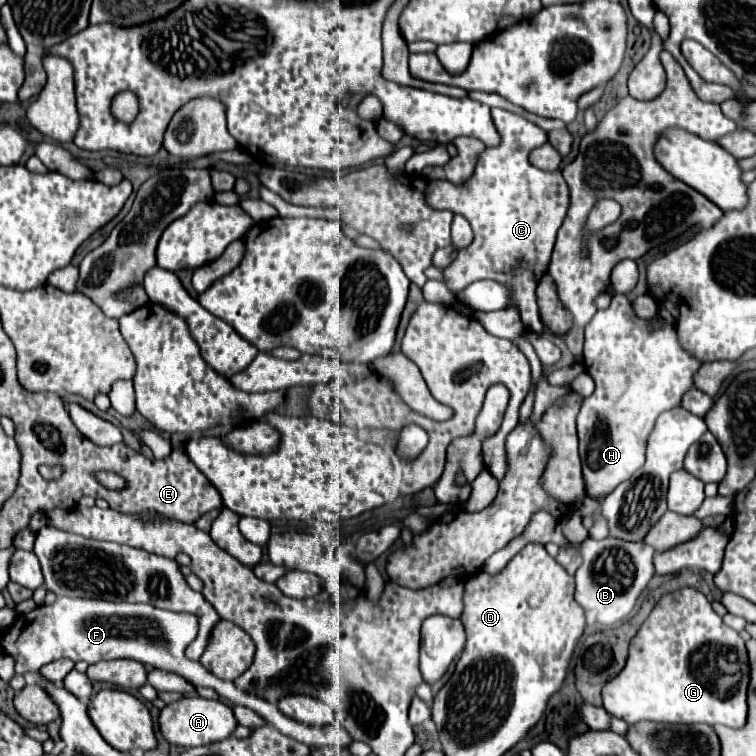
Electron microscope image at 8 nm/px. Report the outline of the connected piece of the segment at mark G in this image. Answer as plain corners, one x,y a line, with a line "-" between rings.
678,588
664,594
650,616
644,620
636,636
630,640
628,658
620,674
602,688
602,706
610,716
622,718
626,724
650,720
664,724
722,724
742,728
746,724
746,688
750,680
748,654
744,640
736,630
728,628
712,610
708,598
696,588

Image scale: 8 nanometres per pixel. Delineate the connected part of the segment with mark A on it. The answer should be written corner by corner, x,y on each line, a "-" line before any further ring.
184,696
178,702
172,702
164,710
160,710
158,726
160,726
162,736
170,744
192,748
192,746
204,746
204,744
210,744
210,742
218,742
220,738
232,736
236,722
234,722
232,708
226,706
220,700
206,700
206,698
200,698
200,696
194,696
194,698

